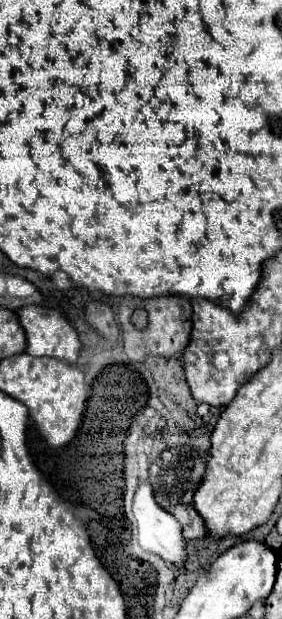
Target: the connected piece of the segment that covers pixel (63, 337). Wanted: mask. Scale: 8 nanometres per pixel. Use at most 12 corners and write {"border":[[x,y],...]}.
{"border":[[16,310],[30,356],[76,362],[80,340],[56,310]]}

